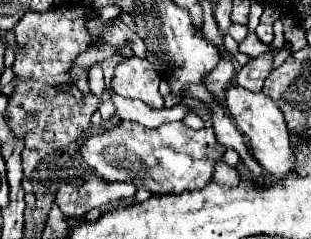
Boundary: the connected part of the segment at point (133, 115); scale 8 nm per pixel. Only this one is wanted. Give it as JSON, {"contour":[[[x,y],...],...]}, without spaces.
{"contour":[[[112,93],[112,103],[116,105],[116,115],[120,119],[128,119],[128,121],[136,121],[144,127],[160,127],[160,125],[166,125],[166,123],[172,123],[172,121],[182,121],[190,111],[192,107],[188,105],[178,105],[178,107],[162,107],[162,109],[150,109],[146,107],[142,101],[136,101],[136,99],[124,99],[116,93]]]}

